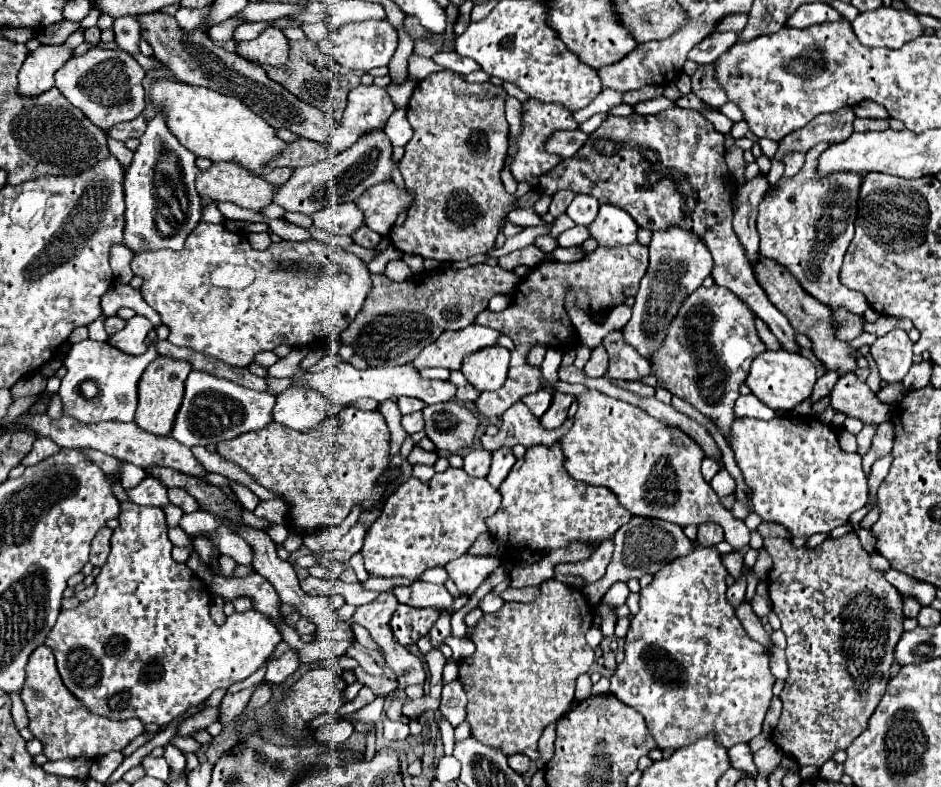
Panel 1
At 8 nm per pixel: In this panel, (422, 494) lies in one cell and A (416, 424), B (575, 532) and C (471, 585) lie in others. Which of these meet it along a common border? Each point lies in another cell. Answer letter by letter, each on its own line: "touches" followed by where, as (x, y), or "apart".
A: apart
B: touches (495, 511)
C: touches (454, 558)

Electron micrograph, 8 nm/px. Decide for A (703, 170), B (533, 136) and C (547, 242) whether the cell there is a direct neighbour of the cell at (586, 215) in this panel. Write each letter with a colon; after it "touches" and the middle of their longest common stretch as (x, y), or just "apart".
A: touches (590, 195)
B: apart
C: apart

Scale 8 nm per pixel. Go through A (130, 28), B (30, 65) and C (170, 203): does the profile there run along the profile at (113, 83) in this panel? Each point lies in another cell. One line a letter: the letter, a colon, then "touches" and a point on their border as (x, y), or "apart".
A: touches (126, 51)
B: touches (59, 69)
C: touches (130, 161)

